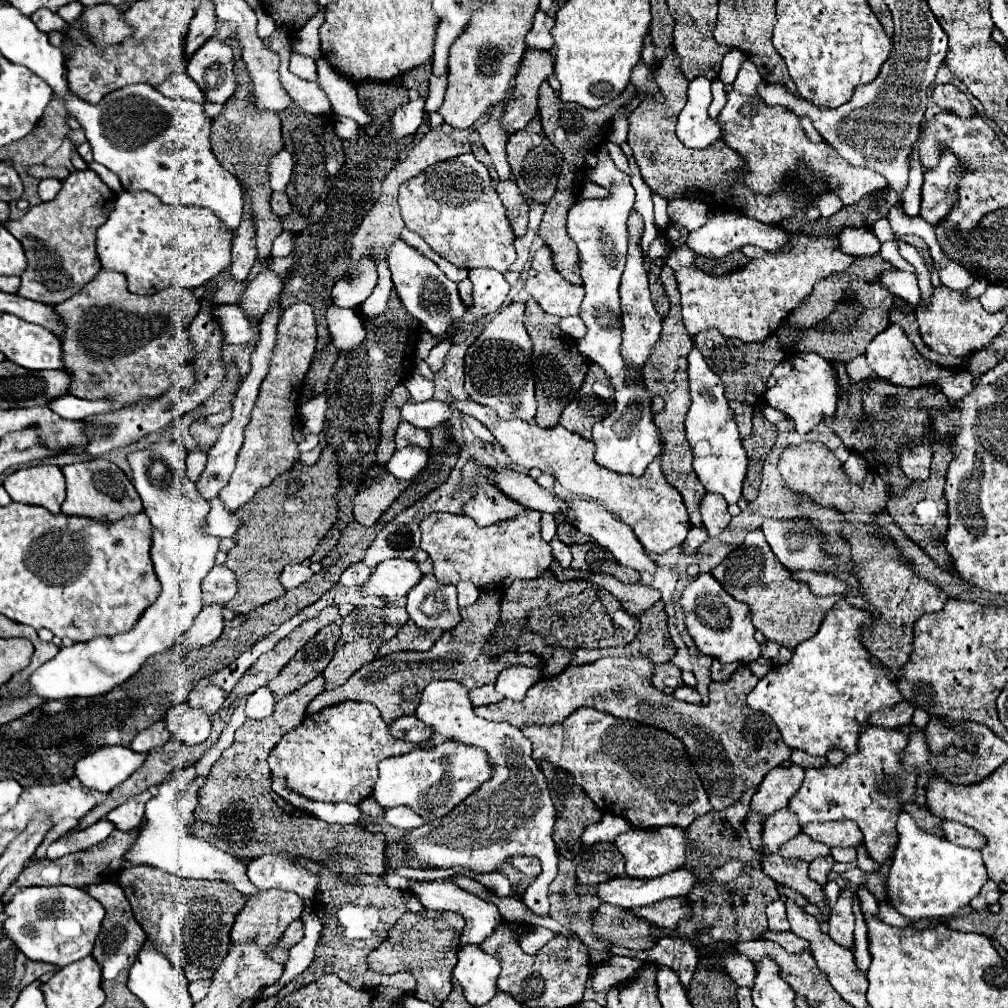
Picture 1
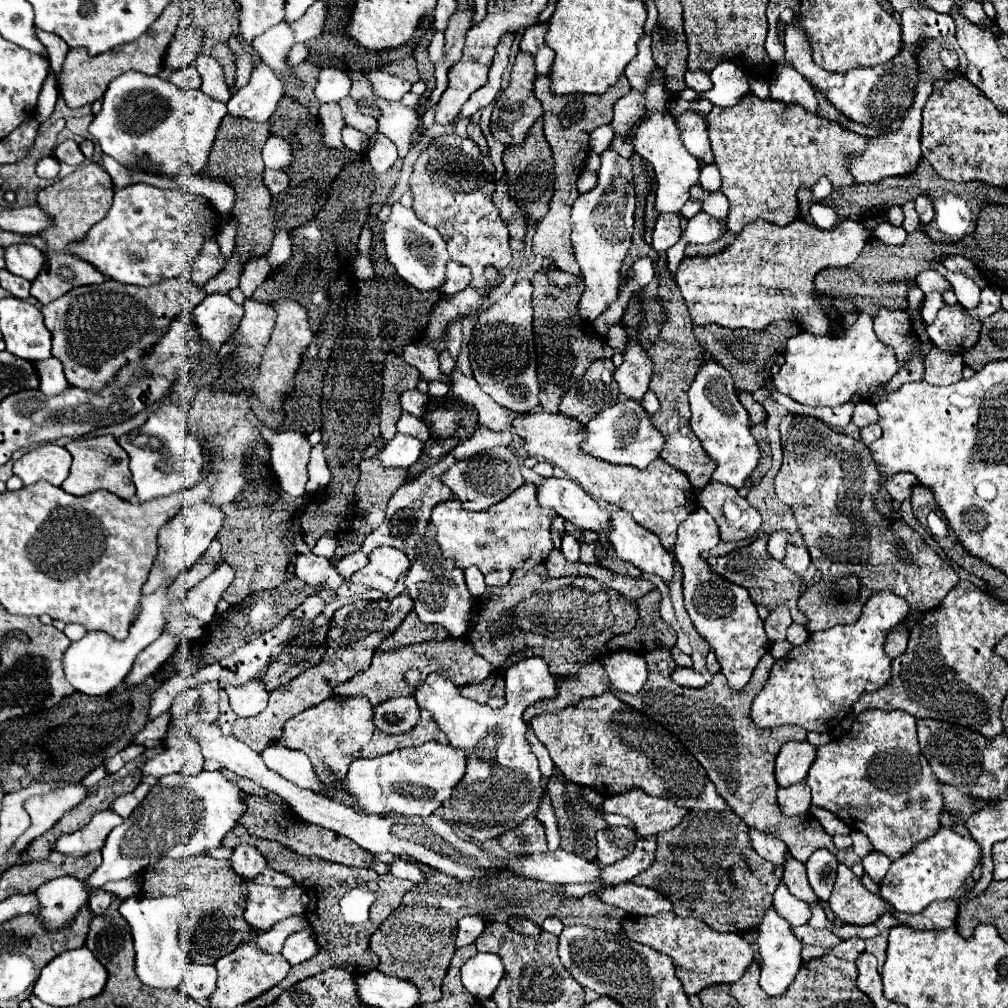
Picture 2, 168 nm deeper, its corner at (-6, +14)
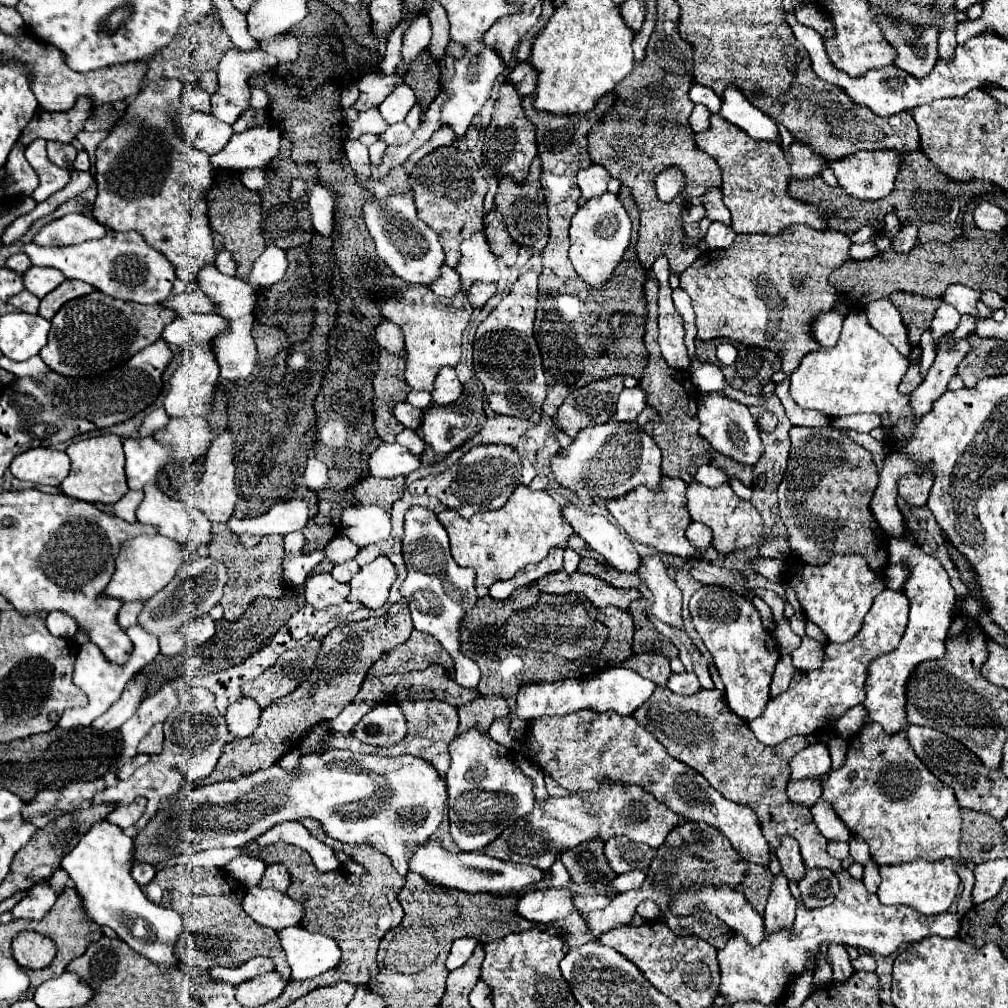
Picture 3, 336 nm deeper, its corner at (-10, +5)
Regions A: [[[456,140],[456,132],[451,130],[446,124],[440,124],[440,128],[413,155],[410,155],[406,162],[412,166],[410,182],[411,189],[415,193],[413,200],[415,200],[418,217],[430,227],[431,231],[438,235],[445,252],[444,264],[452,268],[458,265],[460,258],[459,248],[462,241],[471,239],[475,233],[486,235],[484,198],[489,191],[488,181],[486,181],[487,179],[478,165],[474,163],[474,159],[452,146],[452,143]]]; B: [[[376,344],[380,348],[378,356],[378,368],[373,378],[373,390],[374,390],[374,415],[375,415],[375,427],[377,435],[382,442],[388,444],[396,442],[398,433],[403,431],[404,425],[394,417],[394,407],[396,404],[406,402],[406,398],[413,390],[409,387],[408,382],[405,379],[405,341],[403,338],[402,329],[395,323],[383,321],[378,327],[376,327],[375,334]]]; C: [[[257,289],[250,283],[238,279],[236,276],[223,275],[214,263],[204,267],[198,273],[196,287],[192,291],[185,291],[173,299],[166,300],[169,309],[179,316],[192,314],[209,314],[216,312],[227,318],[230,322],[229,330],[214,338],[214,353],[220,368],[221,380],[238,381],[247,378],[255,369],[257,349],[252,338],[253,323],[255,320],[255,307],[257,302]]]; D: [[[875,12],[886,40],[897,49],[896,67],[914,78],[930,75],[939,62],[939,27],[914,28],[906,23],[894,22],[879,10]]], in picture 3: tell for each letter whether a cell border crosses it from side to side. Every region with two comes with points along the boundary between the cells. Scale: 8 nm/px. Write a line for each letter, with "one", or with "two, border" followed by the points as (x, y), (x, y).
A: two, border (451, 145), (440, 145), (411, 165)
B: two, border (380, 348), (382, 347), (403, 359)
C: two, border (196, 287), (209, 298), (214, 305), (215, 311)
D: one

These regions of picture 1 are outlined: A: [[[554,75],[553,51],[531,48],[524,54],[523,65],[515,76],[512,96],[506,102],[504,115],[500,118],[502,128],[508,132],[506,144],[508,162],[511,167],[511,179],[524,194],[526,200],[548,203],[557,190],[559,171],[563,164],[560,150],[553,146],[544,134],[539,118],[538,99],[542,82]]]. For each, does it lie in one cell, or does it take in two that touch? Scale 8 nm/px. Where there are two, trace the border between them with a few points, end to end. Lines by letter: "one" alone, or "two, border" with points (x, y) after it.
A: two, border (537, 115), (523, 127), (509, 135)

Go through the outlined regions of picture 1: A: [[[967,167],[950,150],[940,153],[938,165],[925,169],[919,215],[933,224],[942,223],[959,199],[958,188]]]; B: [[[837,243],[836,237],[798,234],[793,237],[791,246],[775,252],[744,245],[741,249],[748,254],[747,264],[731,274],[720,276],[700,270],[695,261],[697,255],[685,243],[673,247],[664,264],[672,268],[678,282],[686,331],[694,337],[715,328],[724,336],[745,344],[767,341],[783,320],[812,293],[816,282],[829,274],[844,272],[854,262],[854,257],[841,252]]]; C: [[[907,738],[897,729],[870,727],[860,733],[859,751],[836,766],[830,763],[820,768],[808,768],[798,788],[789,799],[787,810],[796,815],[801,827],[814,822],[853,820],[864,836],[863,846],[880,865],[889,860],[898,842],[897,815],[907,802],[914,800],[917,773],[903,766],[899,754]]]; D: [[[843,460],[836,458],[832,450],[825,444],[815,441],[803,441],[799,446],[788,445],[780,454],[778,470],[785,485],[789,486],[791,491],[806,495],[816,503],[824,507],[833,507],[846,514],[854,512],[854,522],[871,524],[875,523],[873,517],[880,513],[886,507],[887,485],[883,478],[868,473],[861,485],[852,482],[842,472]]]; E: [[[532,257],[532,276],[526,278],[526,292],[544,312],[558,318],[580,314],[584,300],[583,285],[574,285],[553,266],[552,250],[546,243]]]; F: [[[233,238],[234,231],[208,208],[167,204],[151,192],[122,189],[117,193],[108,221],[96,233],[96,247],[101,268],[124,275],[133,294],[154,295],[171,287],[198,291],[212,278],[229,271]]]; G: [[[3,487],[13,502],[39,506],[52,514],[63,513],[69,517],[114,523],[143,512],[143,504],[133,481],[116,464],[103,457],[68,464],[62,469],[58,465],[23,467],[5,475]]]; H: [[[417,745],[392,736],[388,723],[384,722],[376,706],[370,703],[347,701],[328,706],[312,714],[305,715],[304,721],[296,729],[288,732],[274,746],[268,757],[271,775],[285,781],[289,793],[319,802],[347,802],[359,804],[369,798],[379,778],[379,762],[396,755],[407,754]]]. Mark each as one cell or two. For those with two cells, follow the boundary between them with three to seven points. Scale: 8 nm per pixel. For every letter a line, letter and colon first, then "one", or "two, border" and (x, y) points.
A: one
B: one
C: one
D: one
E: one
F: one
G: two, border (62, 469), (65, 497), (61, 503), (61, 512)
H: one

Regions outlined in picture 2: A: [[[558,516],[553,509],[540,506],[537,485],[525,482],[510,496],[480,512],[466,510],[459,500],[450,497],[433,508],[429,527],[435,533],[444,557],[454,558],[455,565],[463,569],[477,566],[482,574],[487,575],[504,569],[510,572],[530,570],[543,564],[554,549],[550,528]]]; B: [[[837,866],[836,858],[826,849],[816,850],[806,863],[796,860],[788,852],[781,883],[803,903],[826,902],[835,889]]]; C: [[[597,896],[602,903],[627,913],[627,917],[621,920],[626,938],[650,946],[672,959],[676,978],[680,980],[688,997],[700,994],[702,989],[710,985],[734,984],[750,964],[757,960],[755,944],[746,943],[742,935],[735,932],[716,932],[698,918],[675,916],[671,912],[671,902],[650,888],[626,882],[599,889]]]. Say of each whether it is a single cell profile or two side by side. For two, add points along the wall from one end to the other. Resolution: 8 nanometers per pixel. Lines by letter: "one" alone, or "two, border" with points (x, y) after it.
A: one
B: two, border (805, 863), (809, 886), (819, 900)
C: two, border (670, 912), (648, 914), (627, 914)

